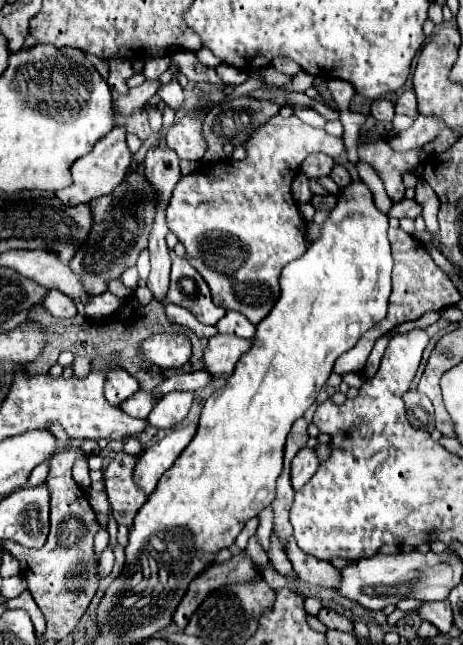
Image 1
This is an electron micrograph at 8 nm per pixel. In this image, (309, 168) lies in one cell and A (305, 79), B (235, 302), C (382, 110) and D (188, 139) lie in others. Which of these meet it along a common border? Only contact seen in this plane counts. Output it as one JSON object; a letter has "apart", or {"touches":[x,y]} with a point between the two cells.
{"A":"apart","B":{"touches":[315,153]},"C":"apart","D":"apart"}

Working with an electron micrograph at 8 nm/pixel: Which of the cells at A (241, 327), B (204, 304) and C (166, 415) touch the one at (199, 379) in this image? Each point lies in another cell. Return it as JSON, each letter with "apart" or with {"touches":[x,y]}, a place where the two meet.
{"A":"apart","B":"apart","C":{"touches":[178,390]}}

